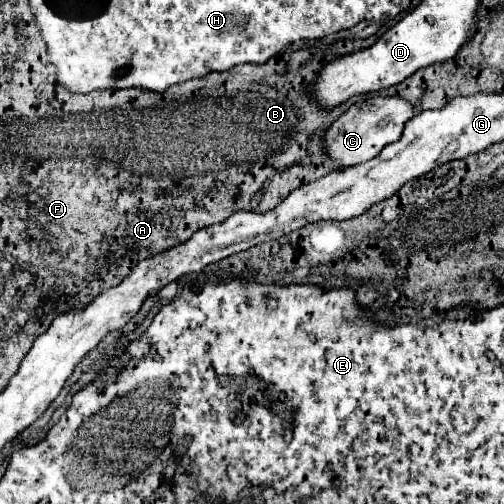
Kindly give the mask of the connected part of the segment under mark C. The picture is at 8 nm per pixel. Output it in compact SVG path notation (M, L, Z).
M374 96L368 98L362 104L354 104L350 106L326 132L326 140L322 142L326 156L332 164L338 164L338 168L346 168L346 166L354 166L360 162L370 160L372 156L378 156L378 152L386 146L396 142L402 136L402 128L404 124L414 116L414 108L410 108L410 104L406 104L406 100L398 98L398 96Z

